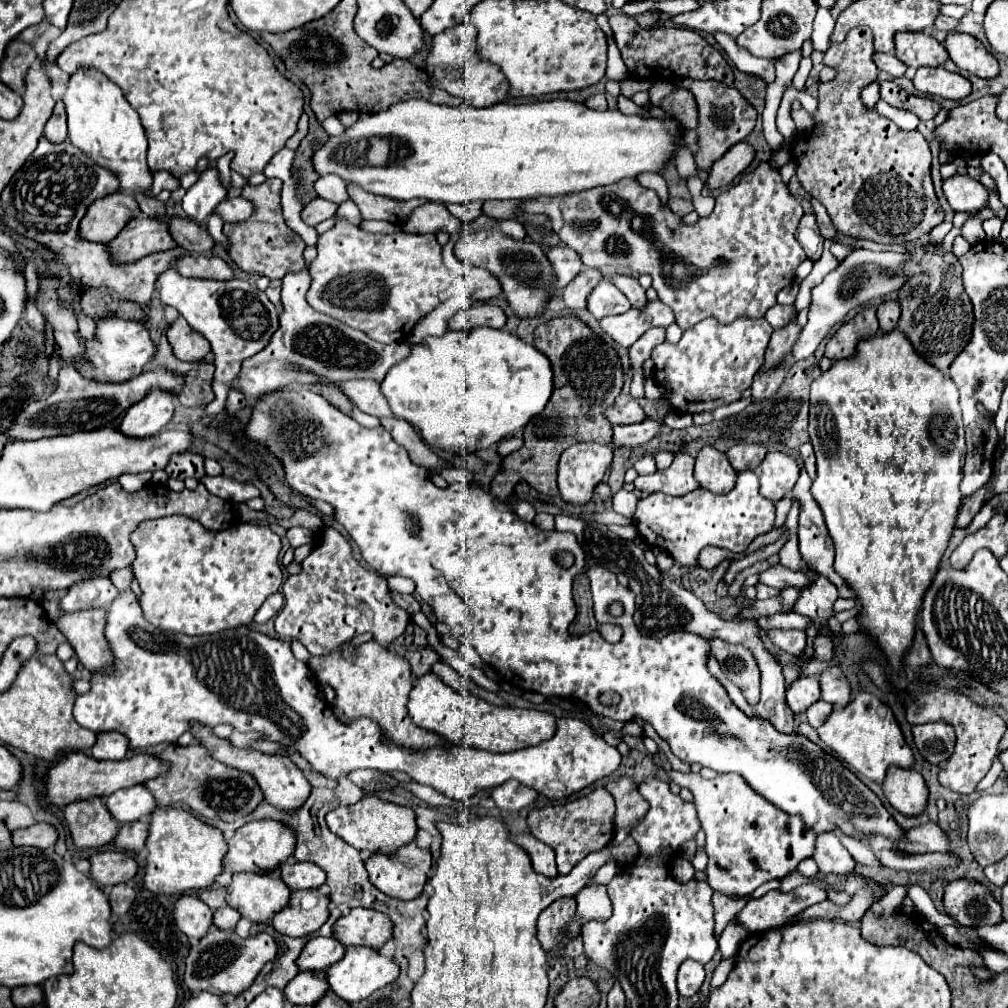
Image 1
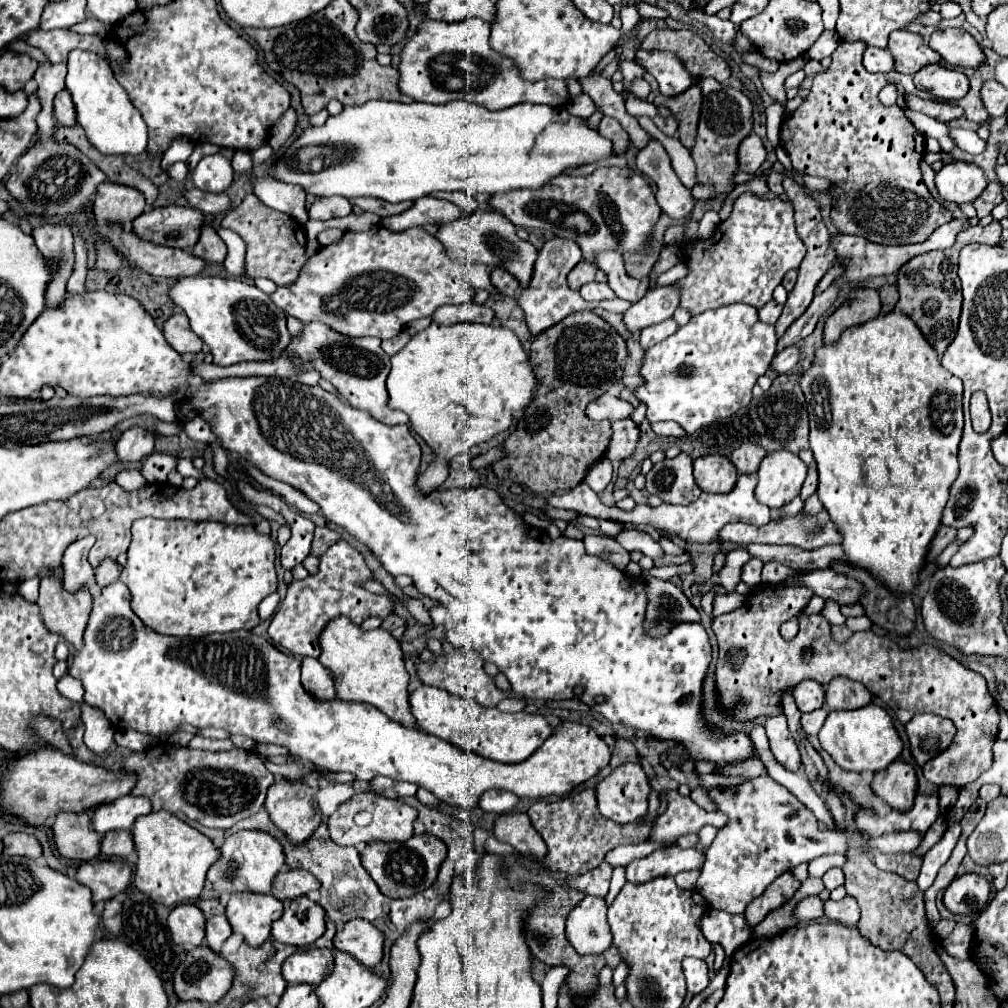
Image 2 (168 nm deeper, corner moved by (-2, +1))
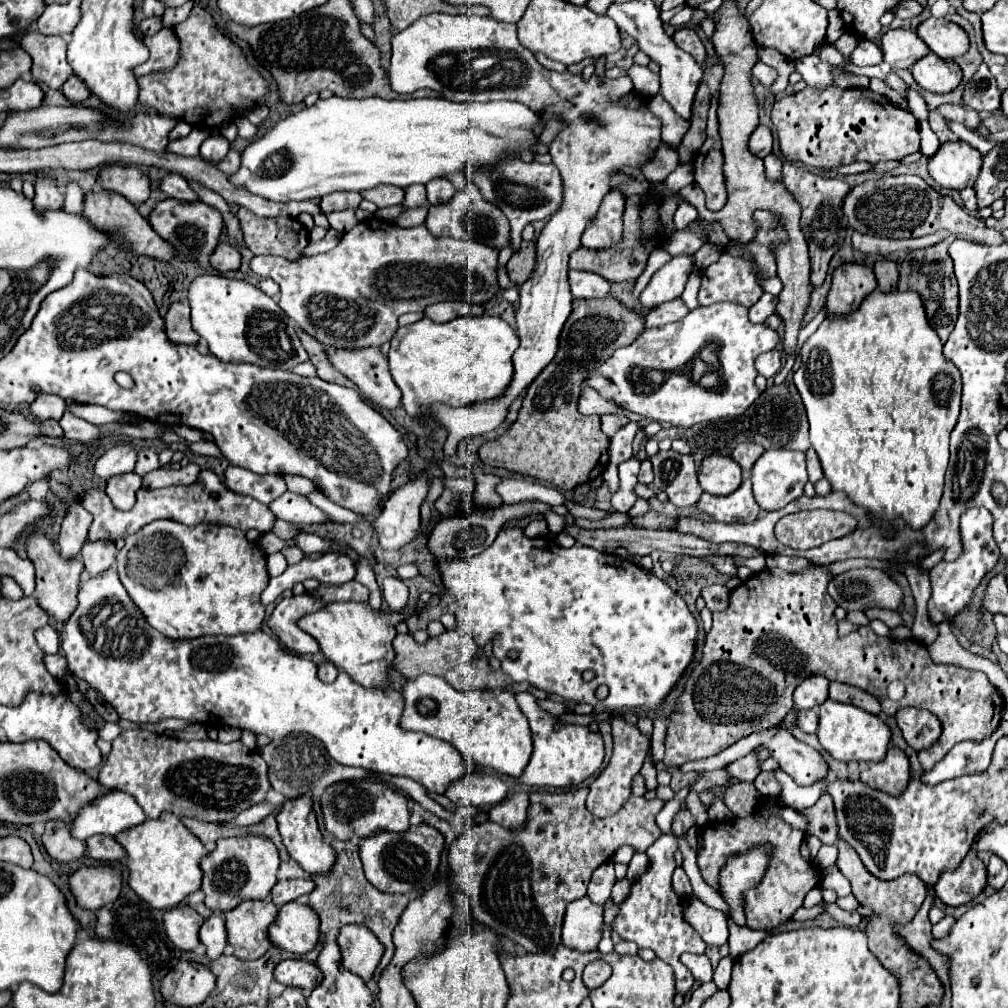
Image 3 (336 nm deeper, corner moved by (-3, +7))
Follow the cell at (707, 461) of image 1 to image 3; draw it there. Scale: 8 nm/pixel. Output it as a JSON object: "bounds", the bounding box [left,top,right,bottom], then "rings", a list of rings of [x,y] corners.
{"bounds":[698,456,742,494],"rings":[[[706,456],[698,470],[698,480],[704,492],[732,494],[742,482],[742,470],[730,456]]]}

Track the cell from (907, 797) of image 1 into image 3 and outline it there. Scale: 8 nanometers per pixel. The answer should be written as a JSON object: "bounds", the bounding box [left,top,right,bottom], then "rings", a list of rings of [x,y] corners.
{"bounds":[860,746,910,796],"rings":[[[892,746],[882,762],[860,764],[860,780],[888,796],[900,796],[910,782],[910,762],[900,748]]]}

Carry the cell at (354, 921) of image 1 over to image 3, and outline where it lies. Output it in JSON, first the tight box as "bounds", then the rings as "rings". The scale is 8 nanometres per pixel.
{"bounds":[338,924,384,982],"rings":[[[360,924],[344,926],[338,934],[338,946],[342,950],[344,968],[368,982],[384,954],[384,946],[374,936],[374,932]]]}

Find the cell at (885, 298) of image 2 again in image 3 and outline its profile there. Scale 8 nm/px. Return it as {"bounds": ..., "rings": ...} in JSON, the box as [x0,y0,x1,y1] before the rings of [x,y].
{"bounds":[874,260,898,292],"rings":[[[890,260],[876,262],[874,274],[878,280],[878,290],[880,292],[894,292],[898,286],[898,266]]]}

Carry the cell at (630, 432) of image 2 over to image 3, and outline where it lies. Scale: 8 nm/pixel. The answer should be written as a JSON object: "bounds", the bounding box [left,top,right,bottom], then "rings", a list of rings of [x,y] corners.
{"bounds":[602,414,628,436],"rings":[[[624,414],[602,416],[602,432],[606,432],[606,436],[614,436],[626,424],[628,424],[628,418]]]}

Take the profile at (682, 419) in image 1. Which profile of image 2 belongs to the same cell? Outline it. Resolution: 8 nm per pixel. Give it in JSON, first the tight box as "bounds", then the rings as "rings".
{"bounds":[651,421,687,437],"rings":[[[673,421],[656,422],[651,424],[651,428],[653,428],[653,432],[659,434],[659,436],[683,437],[687,435],[685,430]]]}

